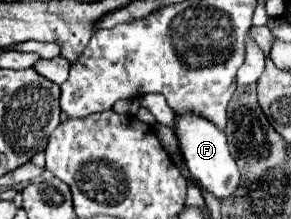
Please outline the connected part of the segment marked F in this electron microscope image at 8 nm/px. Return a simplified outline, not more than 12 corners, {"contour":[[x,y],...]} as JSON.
{"contour":[[177,115],[177,137],[193,179],[219,201],[241,173],[225,133]]}

